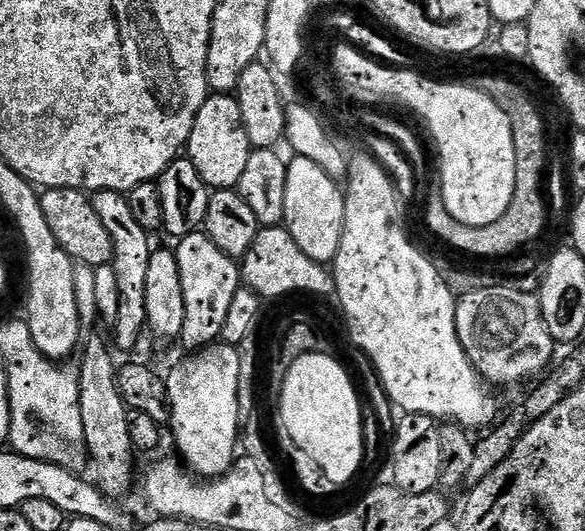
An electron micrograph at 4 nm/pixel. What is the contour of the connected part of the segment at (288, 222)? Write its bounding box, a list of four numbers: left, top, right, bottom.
[282,156,344,266]

